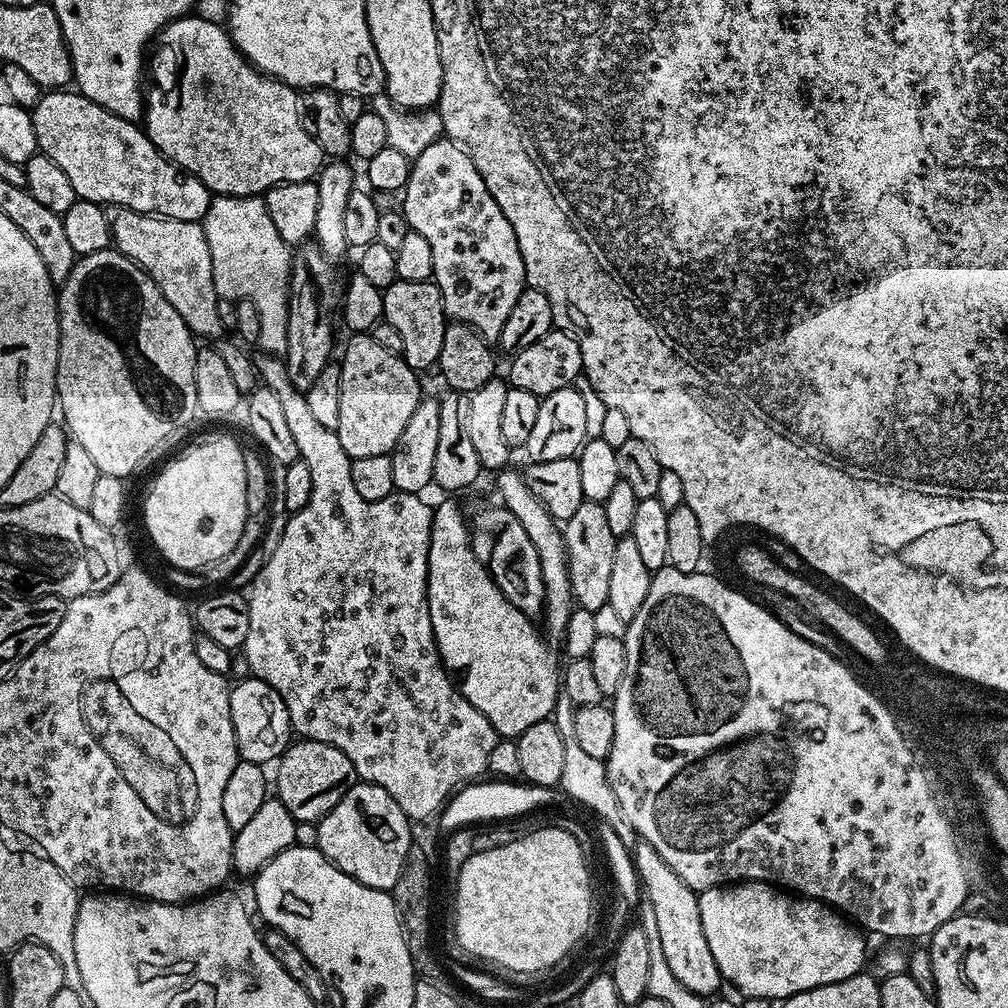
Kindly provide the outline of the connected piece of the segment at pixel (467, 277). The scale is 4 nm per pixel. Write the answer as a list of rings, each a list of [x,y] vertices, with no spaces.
[[[441,138],[423,145],[415,153],[411,165],[408,181],[402,190],[402,211],[408,219],[409,229],[422,234],[426,242],[430,242],[430,251],[434,254],[432,280],[442,294],[444,315],[457,324],[468,324],[486,341],[499,341],[506,317],[510,310],[514,310],[514,302],[518,302],[526,287],[524,263],[514,226],[506,222],[506,214],[502,214],[490,190],[486,190],[486,182],[482,182],[482,174],[478,174],[471,156],[456,141]]]

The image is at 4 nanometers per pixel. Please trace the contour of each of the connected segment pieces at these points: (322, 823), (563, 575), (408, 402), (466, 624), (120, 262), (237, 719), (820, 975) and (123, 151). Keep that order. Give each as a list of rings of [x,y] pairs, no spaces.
[[[357,782],[350,790],[346,790],[346,794],[342,794],[338,806],[334,806],[334,810],[330,810],[316,824],[316,847],[335,868],[342,870],[350,878],[371,888],[388,892],[398,882],[404,863],[408,860],[408,851],[414,846],[411,827],[413,828],[413,825],[408,816],[400,809],[398,802],[394,802],[394,798],[390,798],[390,794],[382,790],[382,786]]]
[[[514,468],[501,469],[495,476],[497,476],[496,488],[501,498],[499,501],[522,523],[526,534],[529,535],[535,549],[538,550],[544,586],[542,621],[544,620],[547,636],[552,640],[556,640],[556,642],[561,641],[564,637],[566,623],[568,623],[574,607],[563,531],[546,508],[534,498],[534,494],[530,493],[529,487],[524,482],[523,475],[518,470],[516,472]]]
[[[356,334],[344,348],[344,360],[339,361],[342,382],[342,402],[338,426],[334,431],[342,442],[342,450],[353,460],[370,458],[374,454],[389,455],[395,448],[406,422],[422,399],[417,369],[411,368],[403,356],[382,350],[371,335]]]
[[[444,499],[448,500],[442,501],[440,505],[437,503],[432,513],[430,554],[428,555],[428,609],[430,610],[430,622],[434,626],[434,638],[438,646],[440,661],[443,662],[444,667],[447,668],[449,673],[458,681],[460,692],[470,702],[470,706],[474,706],[478,710],[482,710],[482,714],[486,714],[490,726],[494,726],[497,737],[515,738],[523,734],[529,726],[534,726],[534,722],[547,720],[555,713],[557,696],[562,692],[562,668],[559,663],[556,665],[556,658],[552,655],[552,650],[547,642],[539,638],[534,627],[528,625],[531,624],[528,617],[519,612],[519,610],[504,597],[502,590],[498,590],[498,586],[492,581],[492,577],[488,575],[485,561],[478,555],[477,549],[472,547],[469,521],[466,519],[466,516],[463,516],[463,514],[456,509],[456,504],[452,501],[455,499]]]
[[[108,247],[106,250],[98,250],[94,254],[86,254],[77,259],[74,270],[70,270],[70,278],[66,278],[66,282],[59,289],[58,292],[58,315],[60,317],[60,349],[58,350],[58,366],[56,367],[56,399],[58,401],[58,412],[62,417],[62,423],[71,439],[78,446],[83,446],[90,454],[91,460],[98,465],[98,470],[101,476],[106,474],[114,474],[115,476],[123,476],[125,478],[131,477],[130,474],[163,442],[167,436],[175,434],[179,428],[184,428],[191,422],[195,416],[198,416],[198,409],[196,406],[196,391],[194,390],[194,362],[196,361],[196,349],[198,347],[197,341],[192,335],[192,331],[186,326],[186,322],[182,322],[182,314],[178,314],[178,310],[174,310],[174,306],[170,306],[170,302],[166,302],[166,298],[162,298],[162,290],[158,290],[158,286],[148,277],[148,273],[141,270],[141,268],[133,262],[130,258],[126,258],[122,253],[116,251],[115,247]]]
[[[255,678],[237,679],[230,688],[230,718],[234,722],[236,754],[240,760],[261,766],[279,760],[294,740],[294,729],[286,702],[266,682]]]
[[[758,880],[735,886],[707,888],[699,893],[702,934],[710,945],[710,954],[718,962],[725,981],[741,988],[744,996],[761,996],[773,1002],[783,1002],[789,996],[827,984],[841,984],[846,978],[861,975],[866,964],[861,929],[853,926],[837,909],[820,900],[793,899],[787,891]]]
[[[48,90],[30,109],[34,122],[36,146],[46,153],[70,178],[77,197],[95,204],[129,208],[145,216],[165,216],[182,222],[203,221],[206,210],[212,205],[213,193],[198,178],[173,164],[150,142],[148,133],[139,123],[118,118],[110,110],[98,106],[79,90]]]

